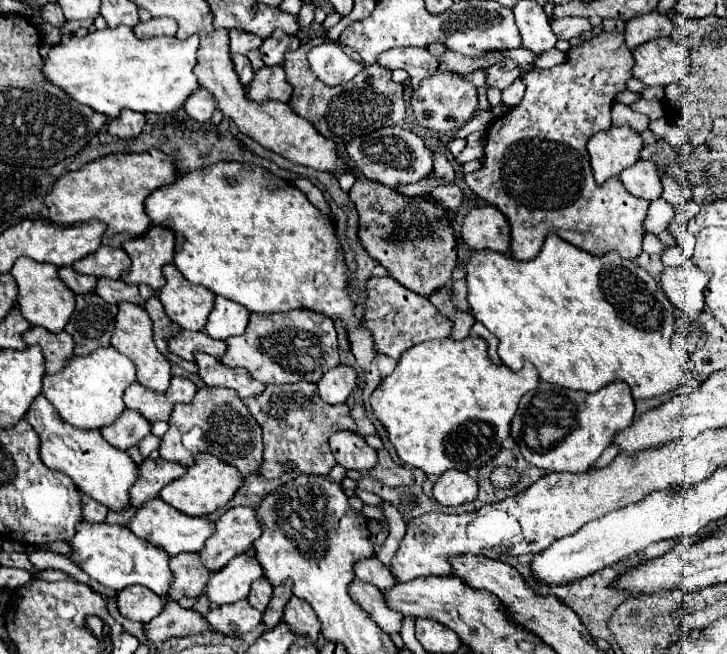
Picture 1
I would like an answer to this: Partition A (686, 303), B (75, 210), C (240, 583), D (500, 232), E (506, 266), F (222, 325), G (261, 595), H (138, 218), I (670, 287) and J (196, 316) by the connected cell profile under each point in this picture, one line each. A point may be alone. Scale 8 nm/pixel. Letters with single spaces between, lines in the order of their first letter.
A I
B H
C
D
E
F
G
J

